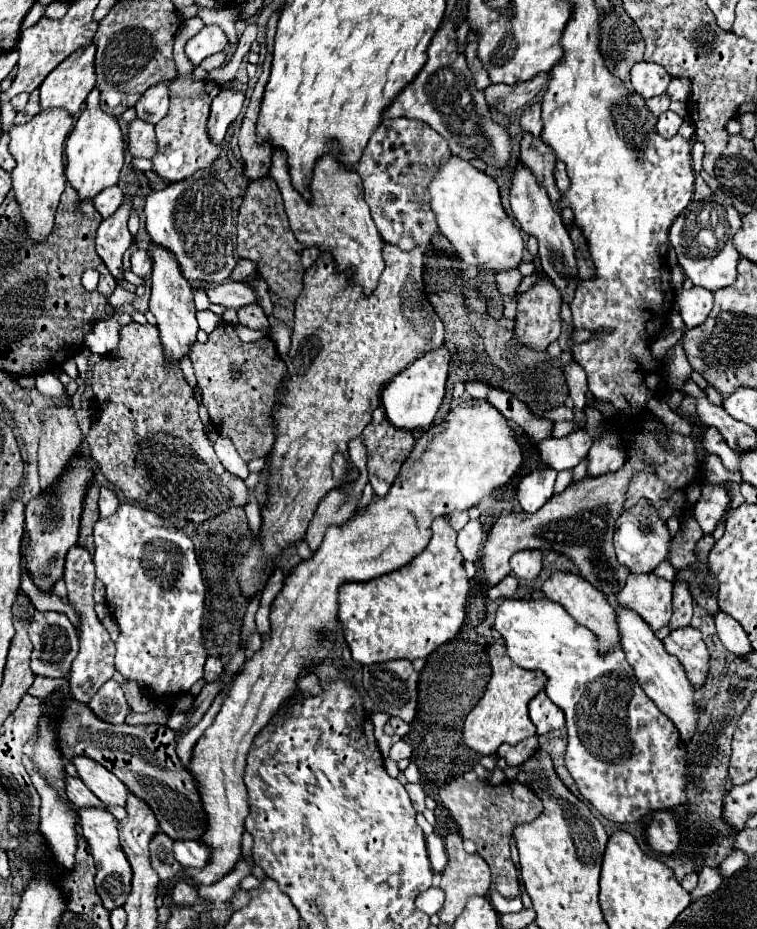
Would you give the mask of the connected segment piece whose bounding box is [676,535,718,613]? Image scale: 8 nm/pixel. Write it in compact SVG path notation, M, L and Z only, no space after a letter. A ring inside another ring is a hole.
M704 535L694 547L696 565L678 569L676 581L688 583L694 603L698 603L702 609L706 609L710 613L718 613L718 597L716 597L718 581L716 581L716 575L712 575L712 571L708 567L708 553L710 553L712 545L714 545L714 537Z

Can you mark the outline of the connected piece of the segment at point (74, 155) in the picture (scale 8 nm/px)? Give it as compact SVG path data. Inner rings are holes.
M92 89L86 98L86 109L82 117L76 121L68 141L66 141L66 181L78 193L78 201L94 199L96 193L106 187L118 185L120 169L124 165L124 137L116 117L104 113L100 109L100 91Z

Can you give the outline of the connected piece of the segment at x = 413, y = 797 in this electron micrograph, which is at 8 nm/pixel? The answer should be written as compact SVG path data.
M408 783L406 785L406 791L408 791L408 795L410 795L410 801L412 801L412 805L414 805L414 809L418 811L418 813L422 813L426 807L424 807L424 791L422 791L422 787L420 785L412 785L412 783Z

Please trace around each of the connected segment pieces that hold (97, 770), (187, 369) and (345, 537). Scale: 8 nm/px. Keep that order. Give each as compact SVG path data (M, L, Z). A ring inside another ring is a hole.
M74 757L72 763L78 769L80 779L84 785L106 805L124 805L128 789L126 785L112 775L108 769L104 769L100 763L92 761L90 757Z
M189 356L183 357L180 361L180 368L182 370L183 376L188 384L192 387L194 395L196 394L196 377L194 373L194 368Z
M466 399L440 425L434 425L416 441L416 447L384 497L374 497L362 513L348 519L348 525L328 529L320 549L286 575L282 591L272 603L270 633L262 637L262 649L232 679L214 723L198 739L192 759L186 765L196 781L196 789L200 789L200 801L208 821L200 843L212 849L212 861L196 873L196 885L220 881L240 859L244 819L248 817L244 785L248 749L260 729L296 695L300 675L304 671L312 673L330 653L338 623L338 587L350 581L376 579L406 565L426 549L432 533L430 525L436 517L474 507L482 497L506 485L520 463L520 447L502 413L484 399Z

